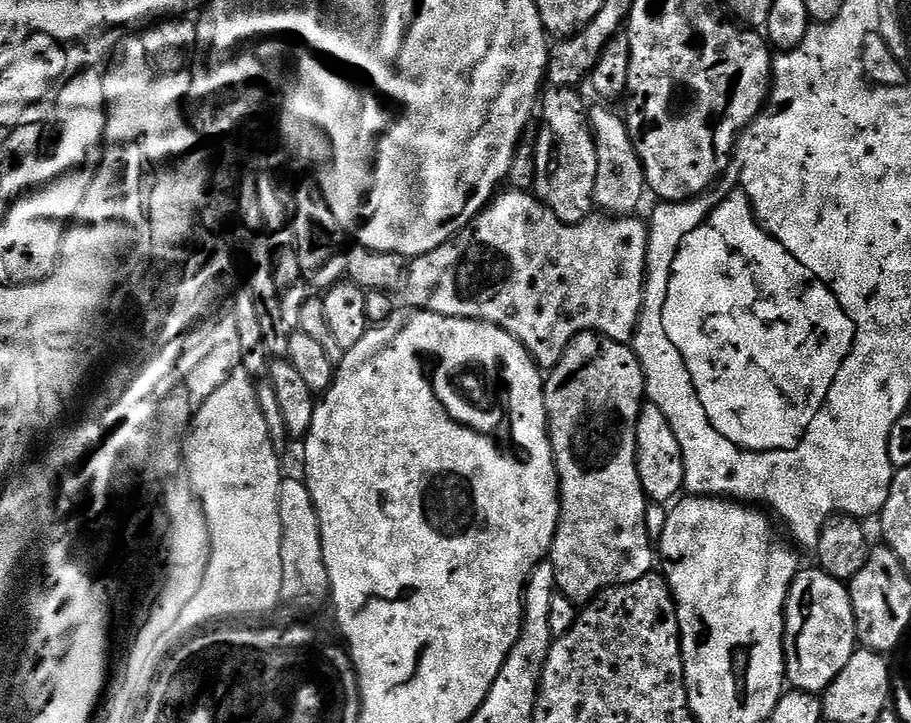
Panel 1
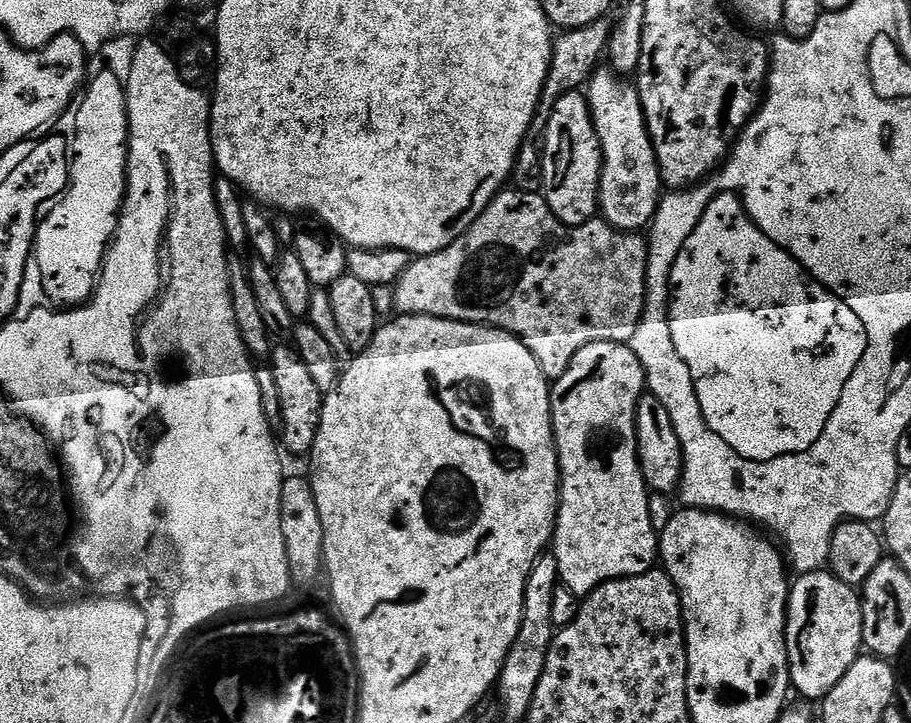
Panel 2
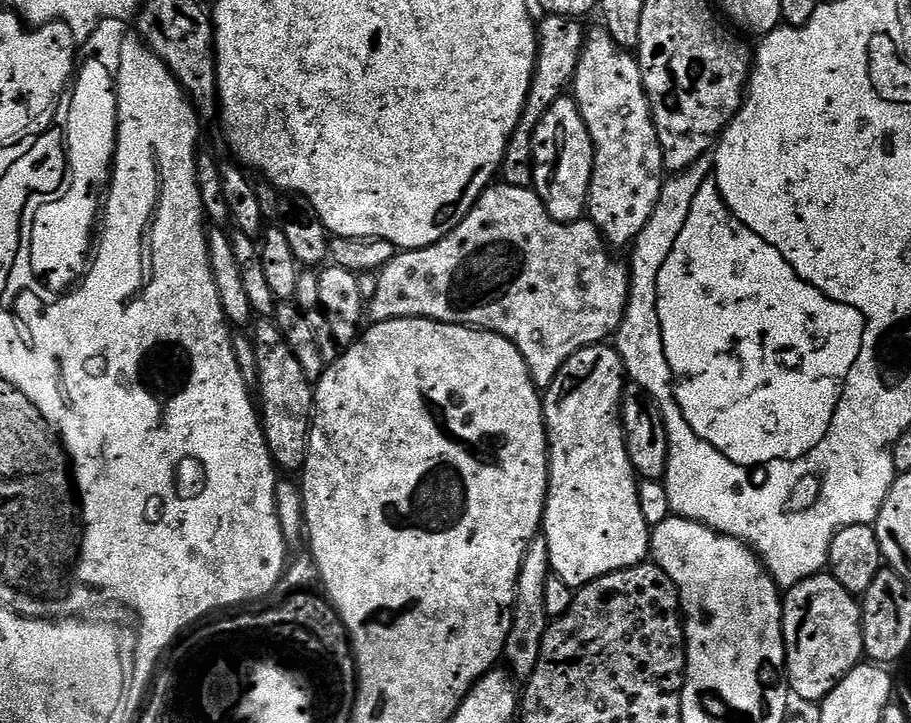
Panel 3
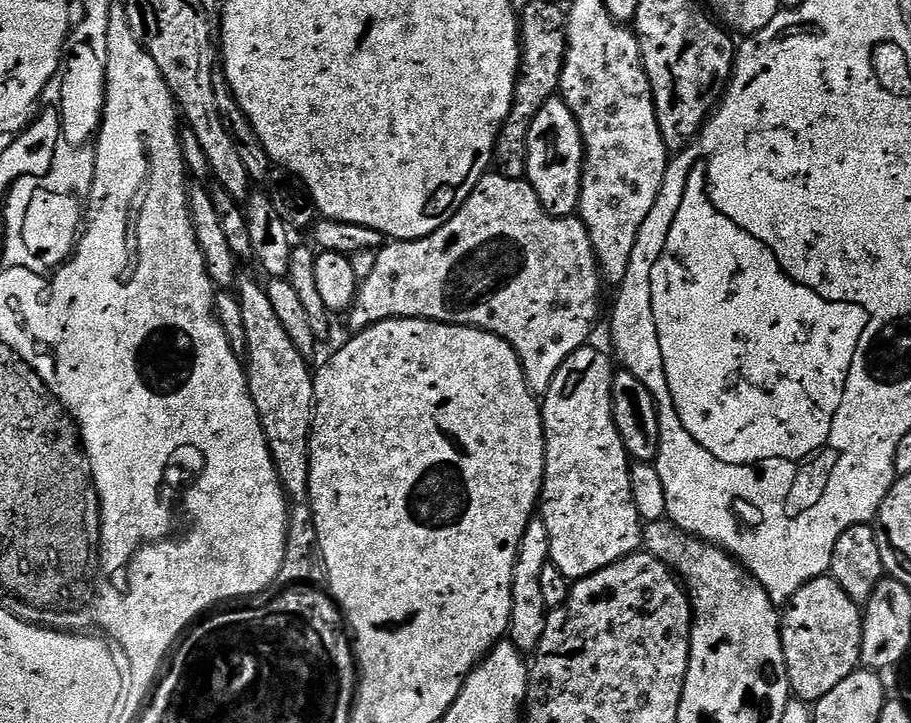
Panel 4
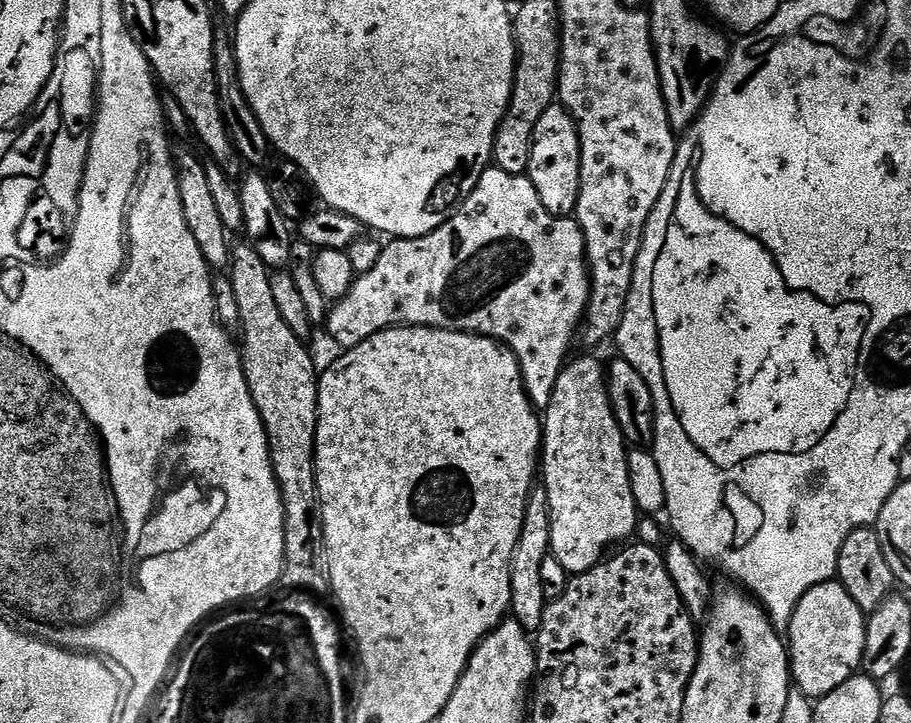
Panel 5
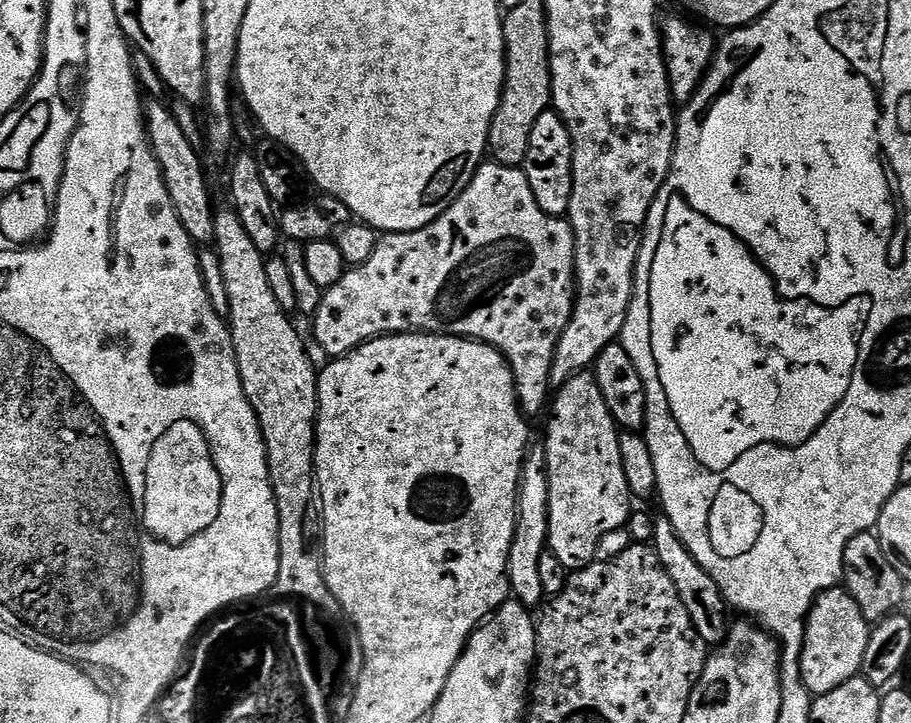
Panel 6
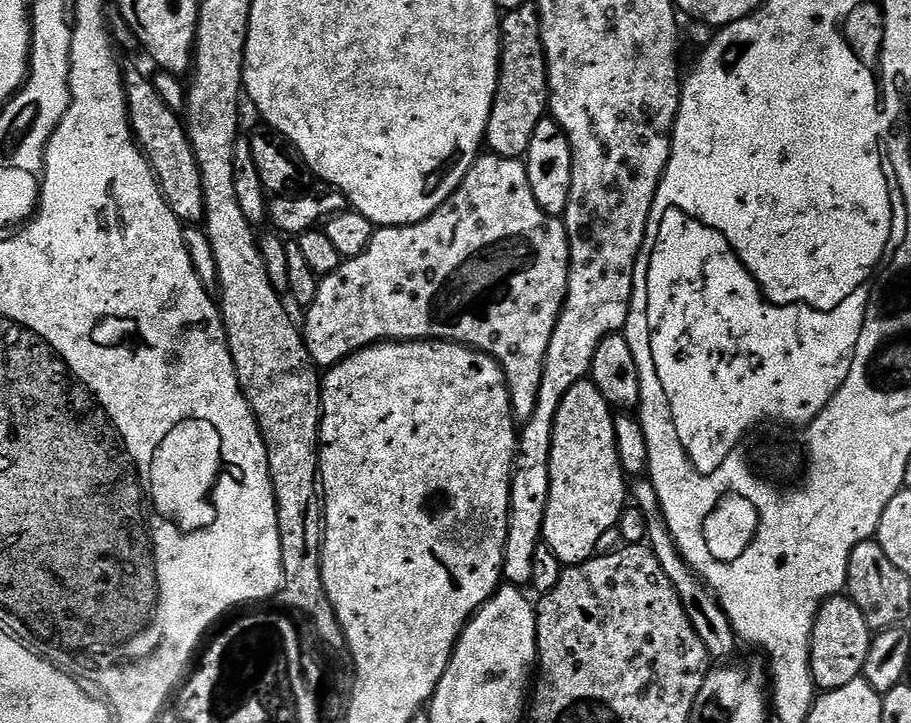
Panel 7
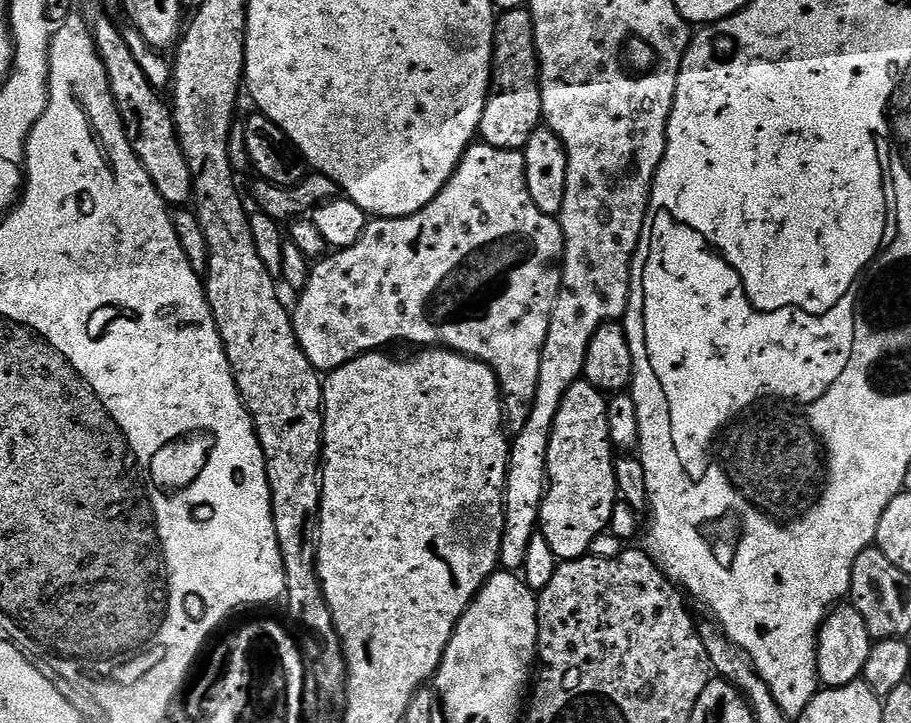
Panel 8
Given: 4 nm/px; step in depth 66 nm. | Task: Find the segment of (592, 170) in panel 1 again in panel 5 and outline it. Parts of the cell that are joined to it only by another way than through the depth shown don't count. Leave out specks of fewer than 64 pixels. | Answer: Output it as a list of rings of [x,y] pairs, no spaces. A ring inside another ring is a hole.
[[[559,103],[549,106],[546,114],[538,118],[538,126],[534,126],[530,166],[526,175],[534,190],[538,190],[542,206],[546,206],[550,214],[571,217],[575,213],[580,193],[580,139],[572,115]]]

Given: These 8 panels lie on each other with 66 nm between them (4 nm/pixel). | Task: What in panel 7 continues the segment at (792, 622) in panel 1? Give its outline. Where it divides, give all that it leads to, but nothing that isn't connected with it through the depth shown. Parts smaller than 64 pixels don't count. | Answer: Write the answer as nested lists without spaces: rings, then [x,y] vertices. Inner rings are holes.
[[[847,595],[832,596],[822,604],[816,615],[810,646],[810,670],[817,689],[829,692],[838,686],[846,686],[846,682],[861,679],[873,639],[866,618],[862,618],[862,610],[858,610]]]

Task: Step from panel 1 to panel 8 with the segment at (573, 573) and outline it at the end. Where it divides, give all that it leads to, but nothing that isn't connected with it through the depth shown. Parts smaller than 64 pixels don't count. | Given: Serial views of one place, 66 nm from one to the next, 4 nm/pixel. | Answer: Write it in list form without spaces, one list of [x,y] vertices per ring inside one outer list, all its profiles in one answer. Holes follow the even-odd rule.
[[[581,378],[574,382],[574,386],[570,386],[570,390],[566,390],[554,418],[548,447],[548,491],[544,493],[544,501],[540,507],[538,531],[546,538],[546,542],[550,542],[550,550],[554,550],[557,561],[560,562],[577,560],[593,551],[592,543],[600,535],[605,535],[610,514],[618,503],[616,460],[610,430],[607,429],[607,406],[605,393]]]

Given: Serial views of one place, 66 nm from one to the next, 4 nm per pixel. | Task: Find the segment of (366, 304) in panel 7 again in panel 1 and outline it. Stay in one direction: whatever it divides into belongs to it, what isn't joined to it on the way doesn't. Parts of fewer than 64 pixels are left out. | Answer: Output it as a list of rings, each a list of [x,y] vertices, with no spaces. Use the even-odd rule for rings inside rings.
[[[507,190],[501,191],[493,199],[492,203],[476,217],[471,225],[472,237],[468,240],[465,248],[456,249],[455,243],[449,242],[437,252],[429,256],[421,256],[411,261],[412,274],[408,279],[406,297],[416,310],[442,314],[443,316],[457,316],[467,320],[484,320],[488,324],[498,324],[505,328],[516,339],[524,343],[525,348],[532,354],[533,360],[540,365],[541,369],[551,370],[559,364],[564,357],[572,341],[584,332],[597,332],[599,335],[616,340],[620,344],[628,344],[635,337],[644,314],[644,302],[646,299],[646,285],[648,282],[648,244],[650,228],[636,216],[618,216],[611,214],[593,214],[580,224],[564,224],[550,210],[543,199],[535,200],[533,193],[528,190]]]

